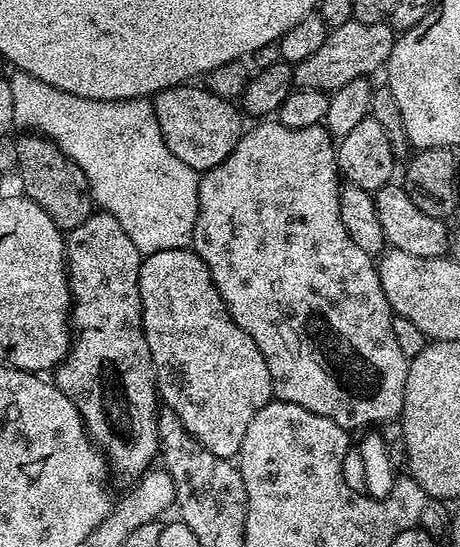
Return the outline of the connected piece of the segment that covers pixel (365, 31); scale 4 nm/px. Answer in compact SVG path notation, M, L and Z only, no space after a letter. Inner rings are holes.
M388 21L382 23L342 23L342 27L329 29L326 43L314 51L314 55L302 59L292 71L292 83L298 89L313 89L326 94L333 94L336 90L346 87L346 83L354 83L354 79L371 78L385 68L388 56L396 42L397 34Z

